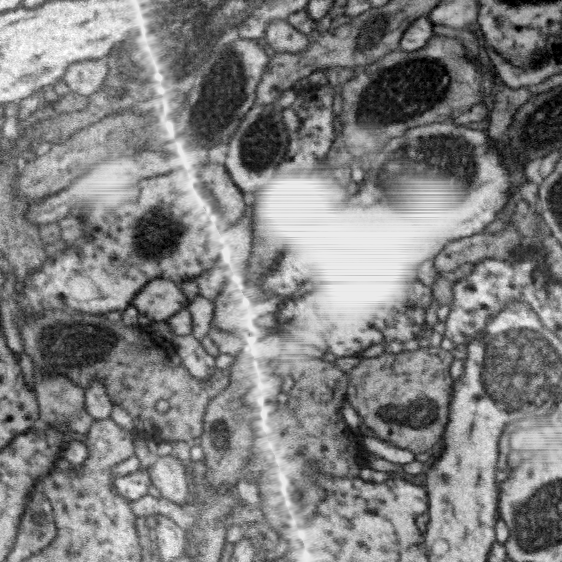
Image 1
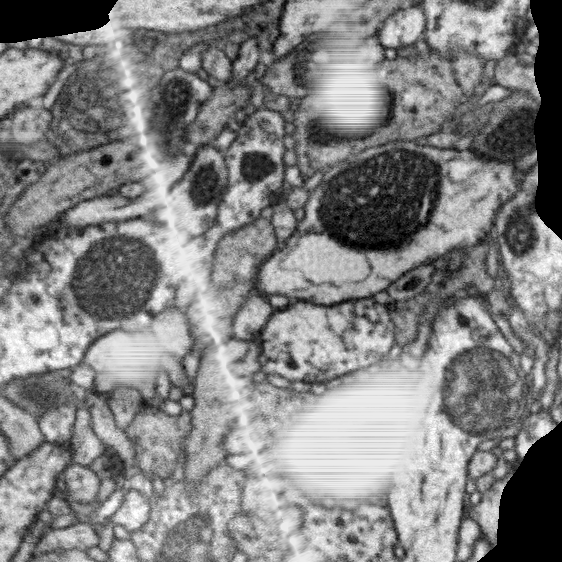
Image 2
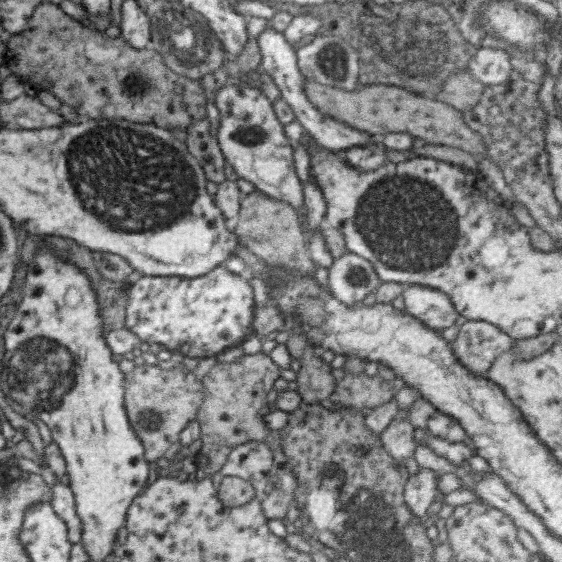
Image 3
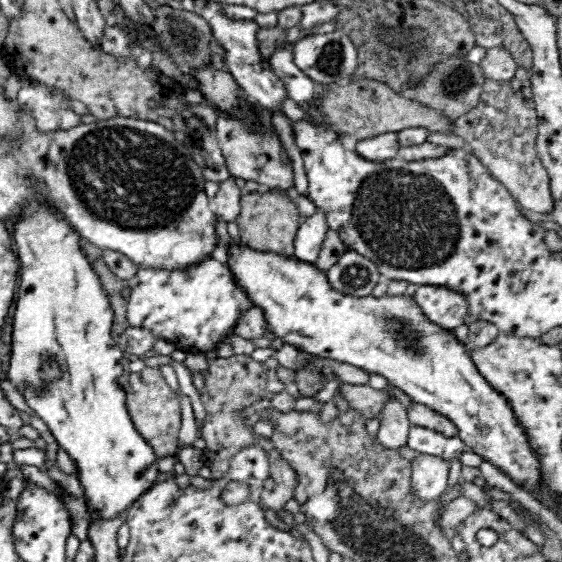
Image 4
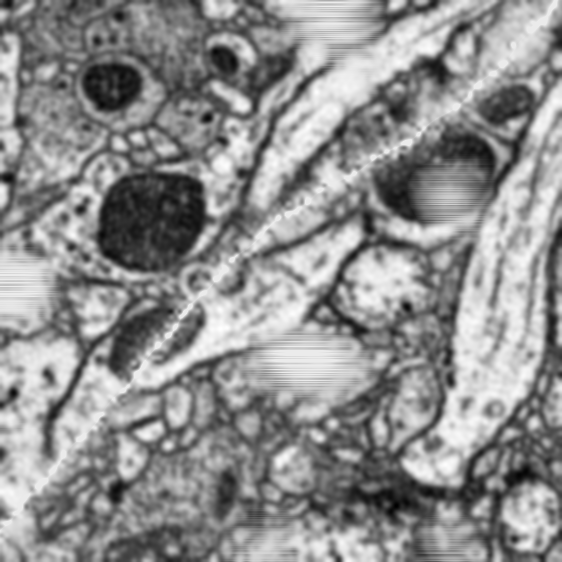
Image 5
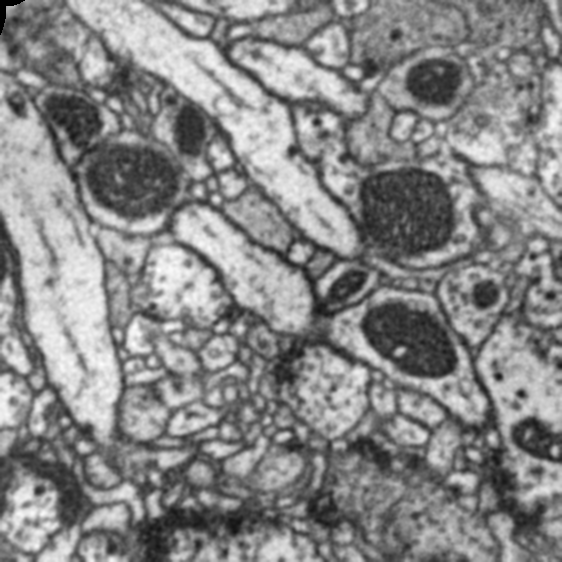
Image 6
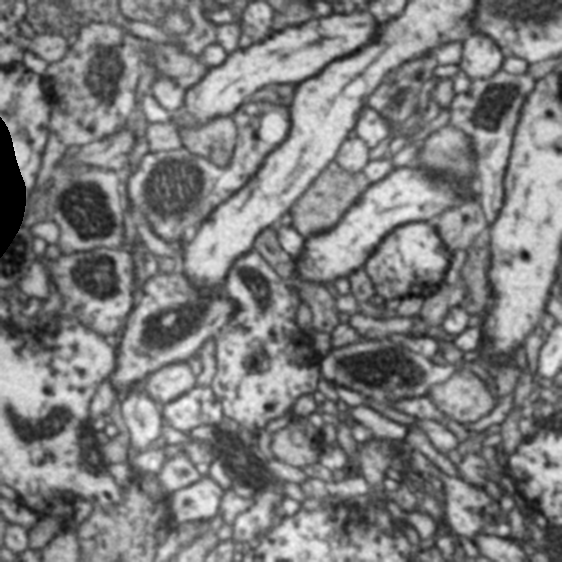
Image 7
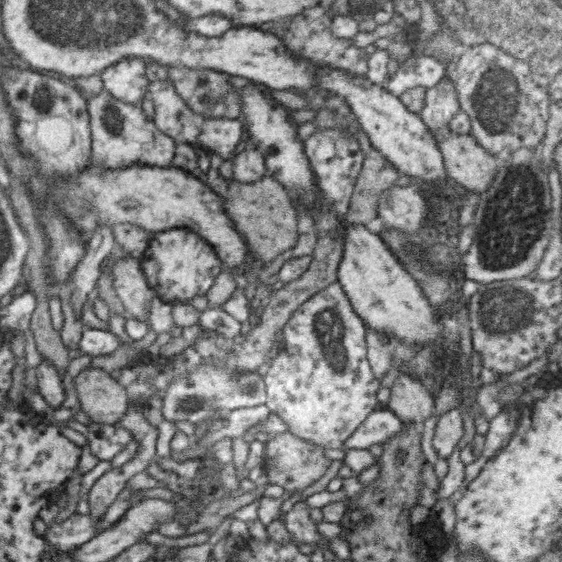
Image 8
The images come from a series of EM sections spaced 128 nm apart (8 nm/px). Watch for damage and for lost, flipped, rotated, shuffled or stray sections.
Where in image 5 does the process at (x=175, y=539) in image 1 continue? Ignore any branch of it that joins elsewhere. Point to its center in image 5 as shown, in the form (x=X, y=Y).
(x=133, y=459)

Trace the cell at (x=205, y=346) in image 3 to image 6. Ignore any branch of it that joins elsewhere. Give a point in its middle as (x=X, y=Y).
(x=175, y=284)

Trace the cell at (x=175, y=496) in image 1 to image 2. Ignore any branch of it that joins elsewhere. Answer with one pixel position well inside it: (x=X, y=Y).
(x=135, y=514)

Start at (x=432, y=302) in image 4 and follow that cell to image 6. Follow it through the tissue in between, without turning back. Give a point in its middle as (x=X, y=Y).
(x=473, y=296)

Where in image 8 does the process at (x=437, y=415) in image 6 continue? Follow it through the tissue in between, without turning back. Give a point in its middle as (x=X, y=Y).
(x=408, y=400)

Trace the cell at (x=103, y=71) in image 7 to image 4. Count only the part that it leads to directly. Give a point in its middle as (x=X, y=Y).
(x=500, y=128)

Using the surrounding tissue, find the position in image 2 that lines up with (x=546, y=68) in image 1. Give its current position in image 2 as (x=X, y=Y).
(x=493, y=89)

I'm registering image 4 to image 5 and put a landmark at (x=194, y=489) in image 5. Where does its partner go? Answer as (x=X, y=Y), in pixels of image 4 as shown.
(x=373, y=494)

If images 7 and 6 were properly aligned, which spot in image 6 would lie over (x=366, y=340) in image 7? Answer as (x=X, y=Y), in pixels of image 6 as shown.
(x=220, y=361)

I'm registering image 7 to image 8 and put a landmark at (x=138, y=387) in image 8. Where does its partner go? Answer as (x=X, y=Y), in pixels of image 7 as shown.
(x=446, y=377)

